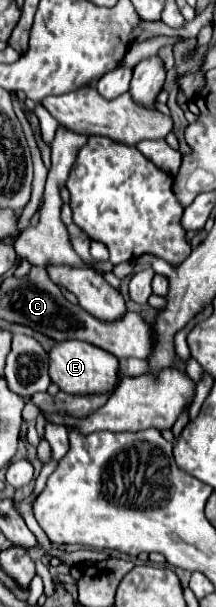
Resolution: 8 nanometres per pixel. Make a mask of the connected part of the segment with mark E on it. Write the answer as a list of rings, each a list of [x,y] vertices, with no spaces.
[[[63,341],[55,343],[49,351],[49,377],[61,391],[71,395],[107,393],[115,387],[119,373],[119,359],[85,341]]]

